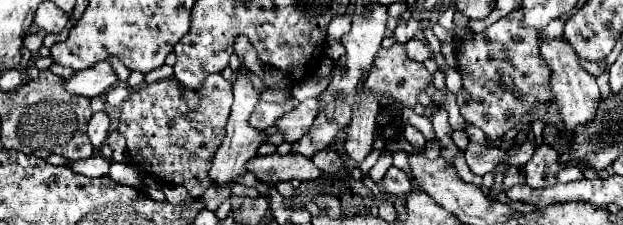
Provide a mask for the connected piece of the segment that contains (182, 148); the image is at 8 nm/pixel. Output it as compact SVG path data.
M221 74L207 76L201 90L195 90L199 96L197 108L189 108L185 104L183 90L185 86L175 78L141 86L123 102L119 132L127 140L131 162L143 176L159 178L169 186L185 186L191 198L199 198L209 186L213 186L213 180L209 178L209 164L221 146L233 94L231 82L227 82Z

